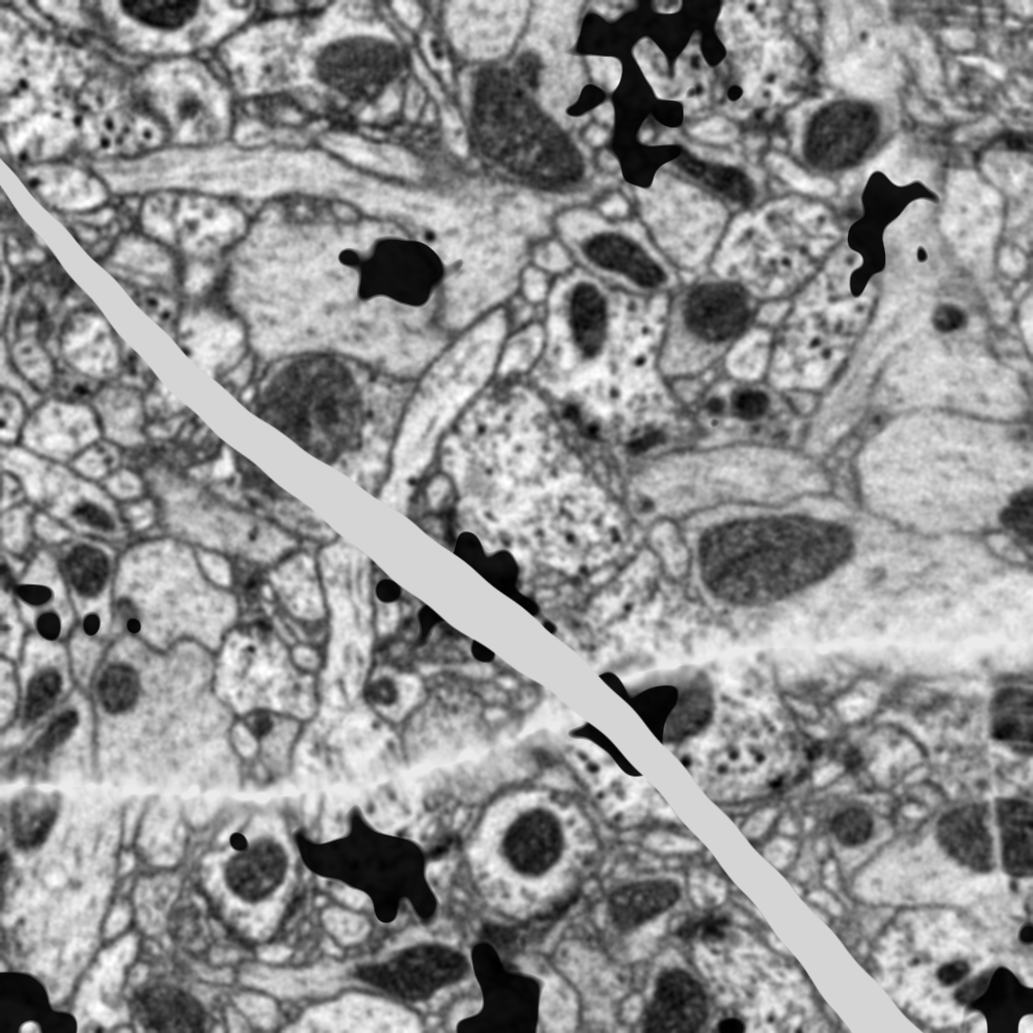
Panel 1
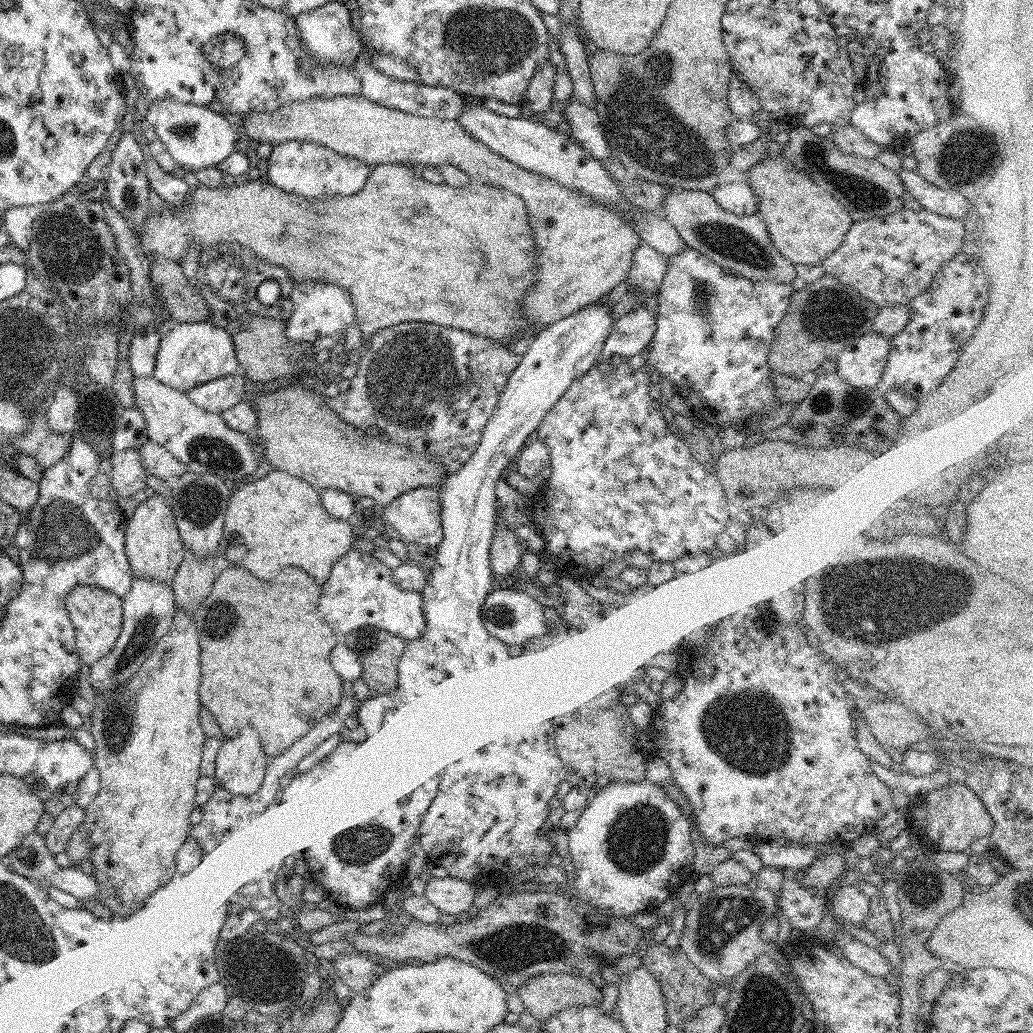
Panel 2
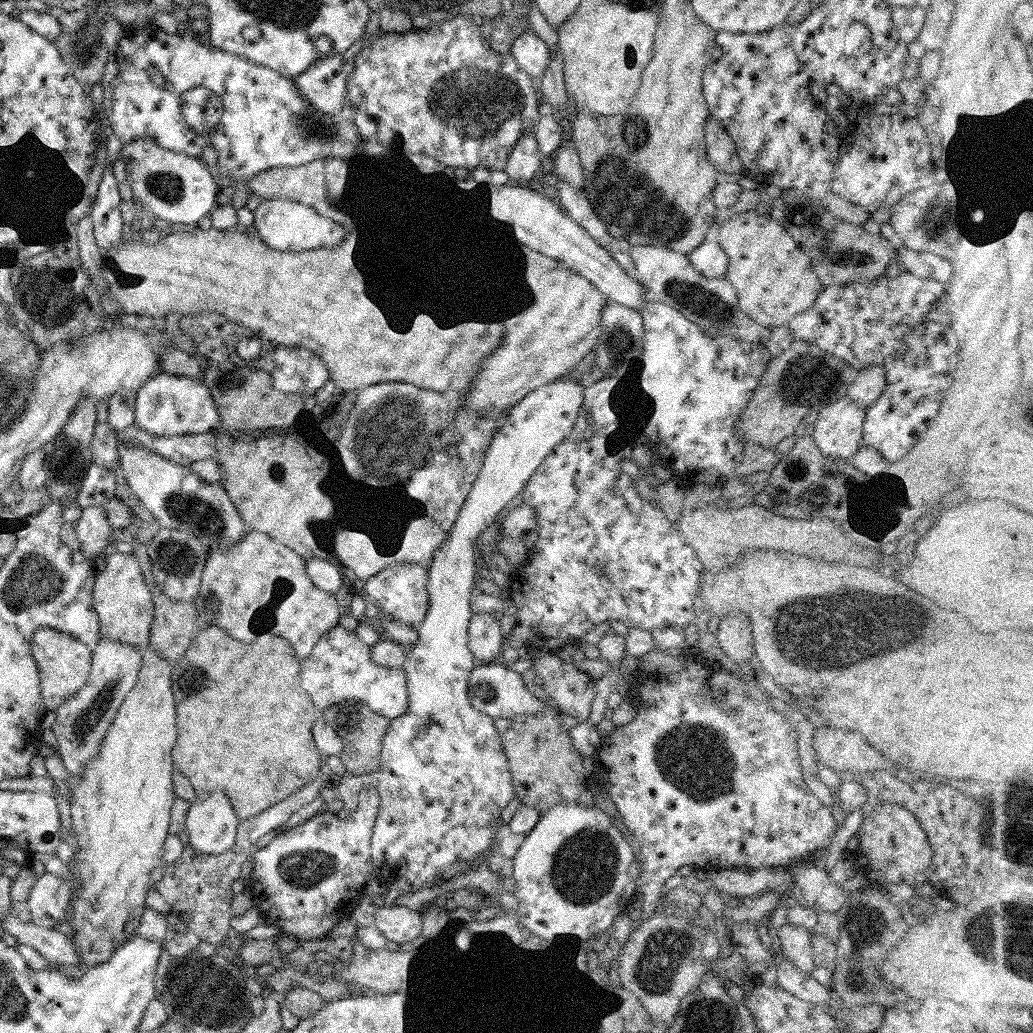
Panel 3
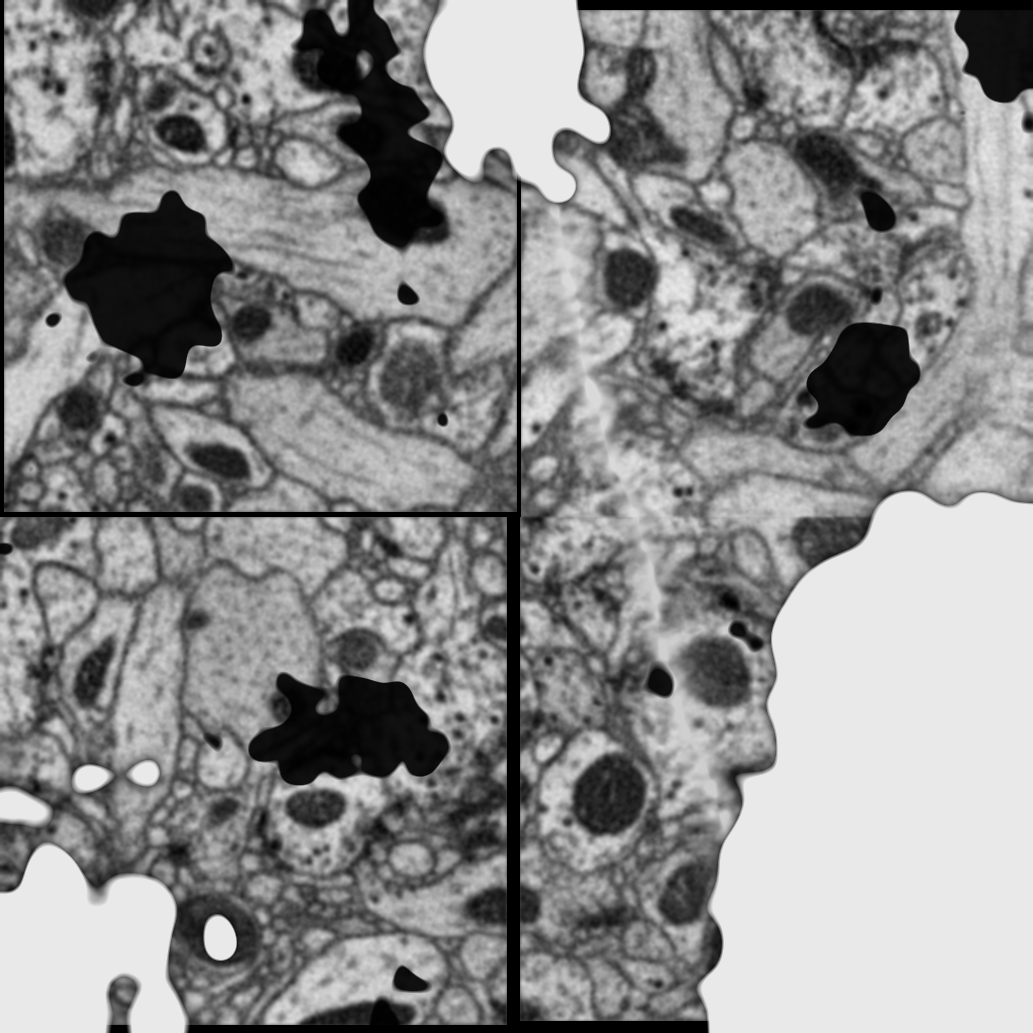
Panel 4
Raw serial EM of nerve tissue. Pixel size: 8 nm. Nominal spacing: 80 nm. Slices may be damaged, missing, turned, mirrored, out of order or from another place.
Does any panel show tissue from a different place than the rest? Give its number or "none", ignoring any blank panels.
none

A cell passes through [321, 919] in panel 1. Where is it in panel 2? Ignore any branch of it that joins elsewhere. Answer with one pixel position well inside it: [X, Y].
[452, 897]

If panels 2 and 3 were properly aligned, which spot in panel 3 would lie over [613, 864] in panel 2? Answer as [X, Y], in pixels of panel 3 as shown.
[557, 892]

